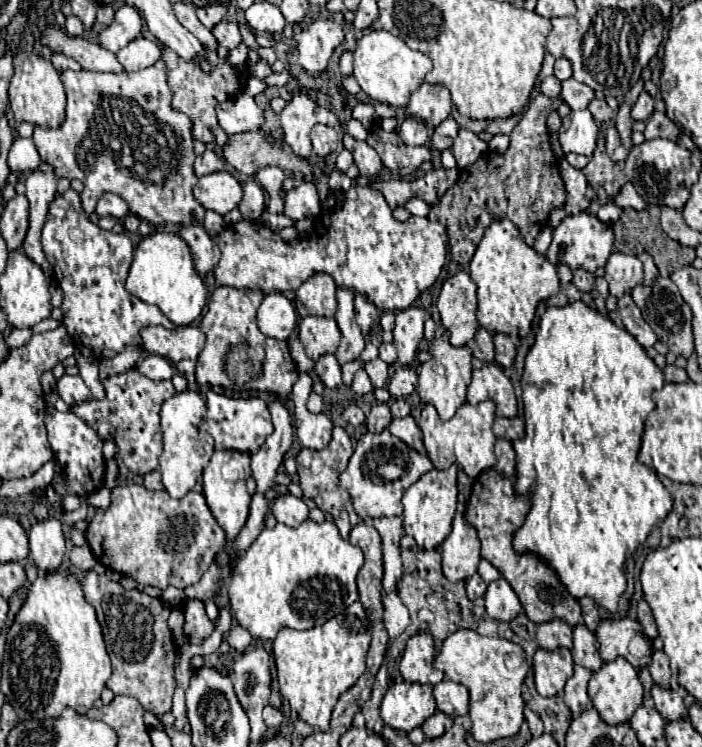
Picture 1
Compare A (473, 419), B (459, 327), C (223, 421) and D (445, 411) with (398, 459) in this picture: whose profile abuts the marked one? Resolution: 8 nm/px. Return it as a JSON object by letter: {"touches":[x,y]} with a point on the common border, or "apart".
{"A":{"touches":[430,460]},"B":"apart","C":"apart","D":"apart"}

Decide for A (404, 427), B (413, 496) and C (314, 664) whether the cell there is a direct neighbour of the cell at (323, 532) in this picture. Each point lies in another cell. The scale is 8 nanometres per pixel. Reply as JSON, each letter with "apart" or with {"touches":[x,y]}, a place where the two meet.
{"A":"apart","B":"apart","C":{"touches":[310,627]}}

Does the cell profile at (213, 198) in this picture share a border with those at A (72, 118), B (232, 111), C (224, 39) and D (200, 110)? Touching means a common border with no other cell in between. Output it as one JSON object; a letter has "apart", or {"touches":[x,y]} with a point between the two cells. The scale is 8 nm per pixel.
{"A":{"touches":[195,197]},"B":"apart","C":"apart","D":"apart"}

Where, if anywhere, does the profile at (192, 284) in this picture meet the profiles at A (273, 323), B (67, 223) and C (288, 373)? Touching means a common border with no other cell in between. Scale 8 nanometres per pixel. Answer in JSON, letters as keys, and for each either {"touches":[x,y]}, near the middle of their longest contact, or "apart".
{"A":"apart","B":{"touches":[139,298]},"C":{"touches":[203,310]}}

